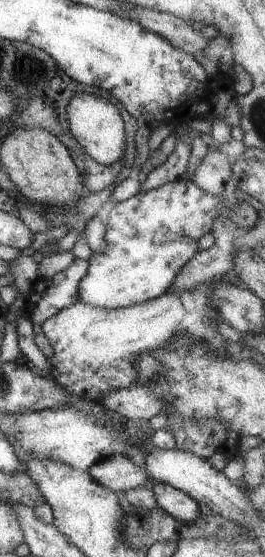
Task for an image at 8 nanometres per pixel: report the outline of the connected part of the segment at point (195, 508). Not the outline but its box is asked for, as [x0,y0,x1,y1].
[150,482,201,522]

